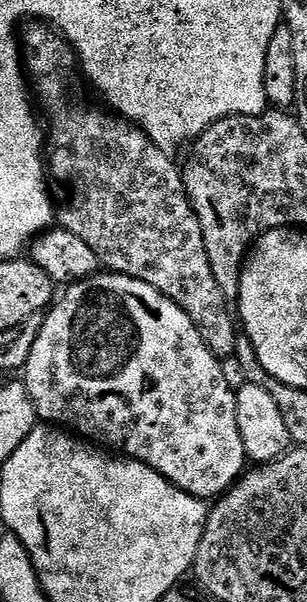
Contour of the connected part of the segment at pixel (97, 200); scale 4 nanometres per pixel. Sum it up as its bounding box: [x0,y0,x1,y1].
[22,21,238,361]

